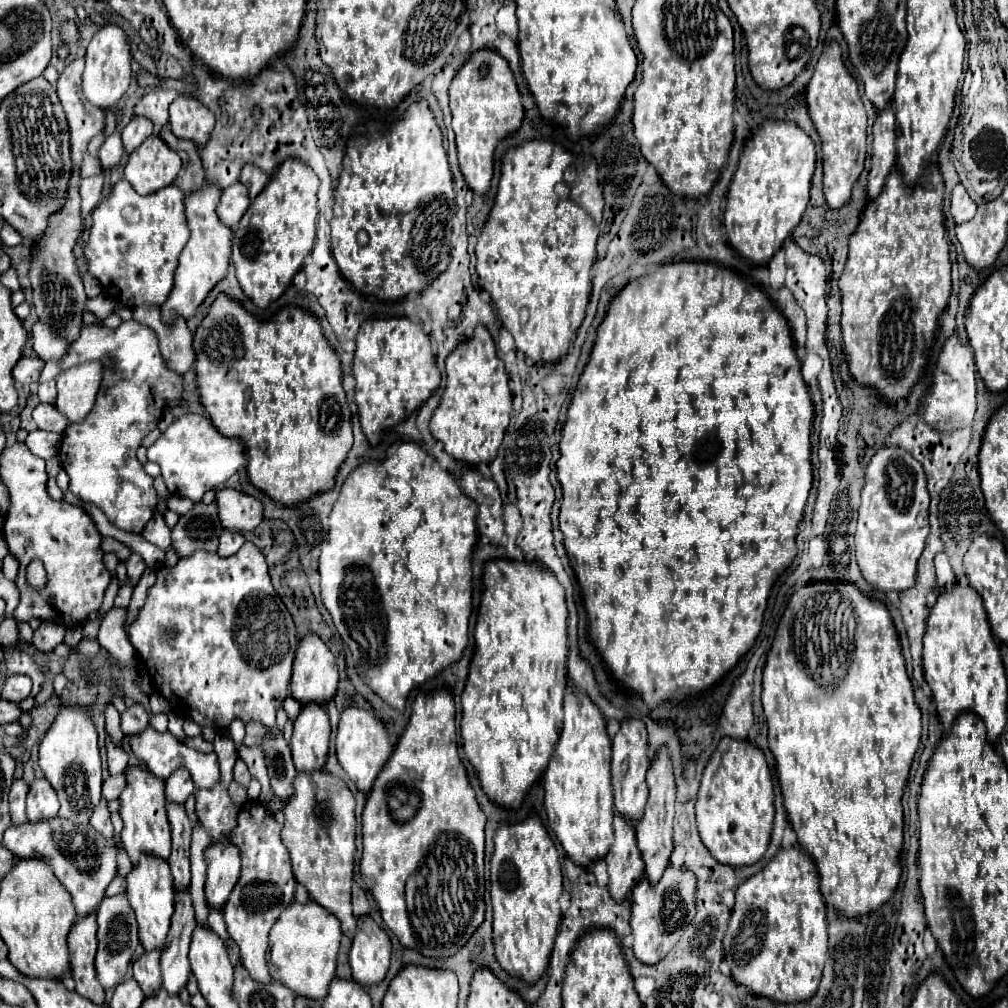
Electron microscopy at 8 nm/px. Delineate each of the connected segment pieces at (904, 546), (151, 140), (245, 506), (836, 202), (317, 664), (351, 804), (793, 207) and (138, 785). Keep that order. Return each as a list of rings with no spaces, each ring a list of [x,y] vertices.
[[[899,446],[879,448],[865,472],[859,520],[855,532],[855,556],[863,578],[883,592],[903,592],[915,582],[915,564],[929,534],[929,492],[921,462]]]
[[[149,136],[137,150],[129,154],[125,178],[139,194],[147,196],[171,186],[179,170],[181,158],[159,136]]]
[[[233,488],[217,492],[217,508],[219,520],[227,530],[253,530],[263,522],[263,504]]]
[[[837,42],[825,46],[819,56],[813,78],[807,84],[807,108],[823,144],[823,192],[831,208],[841,208],[865,166],[867,156],[867,114],[859,96],[859,86],[853,74],[845,68],[843,54]]]
[[[307,632],[297,646],[297,654],[293,660],[293,674],[291,674],[291,696],[301,702],[301,704],[309,704],[309,702],[317,702],[317,704],[325,704],[327,700],[331,700],[337,692],[337,664],[335,664],[335,656],[329,650],[329,646],[315,634],[315,632]]]
[[[323,770],[297,774],[293,786],[293,798],[283,806],[285,824],[281,840],[291,854],[295,878],[317,904],[341,922],[343,934],[353,938],[355,916],[351,912],[351,886],[355,860],[355,798],[341,778]]]
[[[765,122],[765,126],[757,130],[757,134],[751,134],[747,138],[727,192],[727,206],[725,206],[725,230],[731,246],[741,256],[753,260],[755,264],[765,264],[771,260],[771,256],[781,248],[783,240],[789,238],[791,230],[799,224],[807,208],[813,170],[815,170],[815,144],[799,126],[793,126],[791,122]]]
[[[135,766],[135,768],[127,768],[125,772],[127,778],[127,786],[119,796],[121,808],[121,820],[125,824],[123,834],[121,834],[121,842],[131,858],[131,862],[135,864],[139,854],[155,854],[161,858],[169,858],[171,852],[171,830],[169,830],[169,822],[167,822],[167,810],[165,810],[165,784],[161,778],[157,778],[155,774],[151,774],[149,770]]]

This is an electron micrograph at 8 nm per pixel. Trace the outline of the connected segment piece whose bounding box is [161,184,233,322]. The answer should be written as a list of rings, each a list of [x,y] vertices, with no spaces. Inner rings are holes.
[[[203,184],[201,188],[185,194],[185,218],[187,218],[187,226],[189,226],[191,236],[189,236],[189,240],[179,256],[173,294],[167,298],[165,306],[161,306],[161,314],[163,314],[165,322],[171,322],[175,318],[175,314],[183,316],[185,320],[191,318],[195,314],[197,306],[209,294],[209,290],[227,274],[233,232],[215,214],[219,194],[221,194],[221,188],[217,184]]]

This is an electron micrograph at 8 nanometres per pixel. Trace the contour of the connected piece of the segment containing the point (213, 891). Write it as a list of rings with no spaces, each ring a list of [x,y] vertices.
[[[233,842],[209,846],[205,850],[205,864],[207,864],[205,880],[207,904],[211,908],[221,910],[241,874],[241,852],[237,852],[237,846],[233,846]]]

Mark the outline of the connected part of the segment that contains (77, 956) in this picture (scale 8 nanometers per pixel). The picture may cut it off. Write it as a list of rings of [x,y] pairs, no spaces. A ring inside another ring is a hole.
[[[95,914],[79,918],[69,932],[69,960],[71,974],[77,984],[77,994],[89,998],[95,1004],[105,1002],[105,992],[95,978],[95,950],[97,950],[97,920]]]

